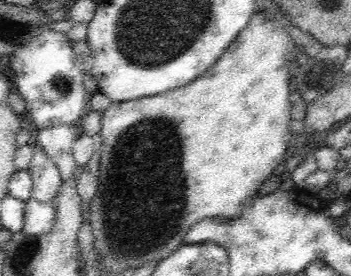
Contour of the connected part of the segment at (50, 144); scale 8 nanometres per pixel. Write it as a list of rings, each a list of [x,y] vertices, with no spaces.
[[[56,125],[47,129],[39,129],[36,144],[56,163],[62,181],[69,180],[76,169],[76,161],[72,154],[72,146],[76,140],[76,132],[72,125]]]

